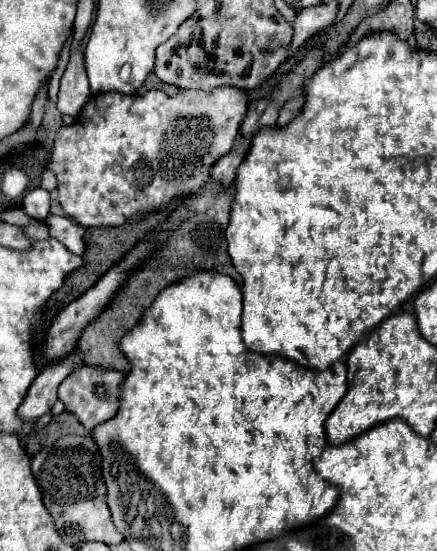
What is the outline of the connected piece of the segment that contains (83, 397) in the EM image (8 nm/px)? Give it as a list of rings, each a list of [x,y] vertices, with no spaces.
[[[80,366],[70,372],[70,376],[58,388],[58,400],[64,402],[66,412],[74,414],[86,430],[92,430],[96,424],[110,420],[118,408],[118,392],[122,384],[122,372],[102,366]]]

